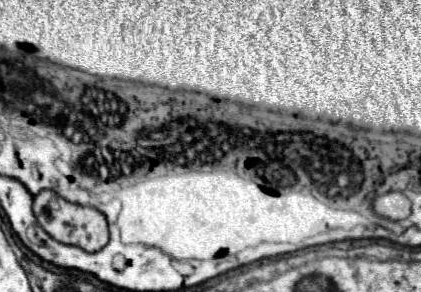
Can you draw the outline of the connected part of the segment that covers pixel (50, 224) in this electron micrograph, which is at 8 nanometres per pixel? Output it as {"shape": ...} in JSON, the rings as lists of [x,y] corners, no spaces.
{"shape":[[[42,191],[40,195],[34,197],[34,215],[40,223],[40,227],[56,241],[60,243],[68,243],[68,245],[76,245],[84,251],[100,251],[106,243],[108,243],[108,223],[106,217],[96,211],[94,207],[82,207],[76,203],[68,203],[64,199],[56,199],[58,207],[56,209],[48,209],[48,191]]]}

